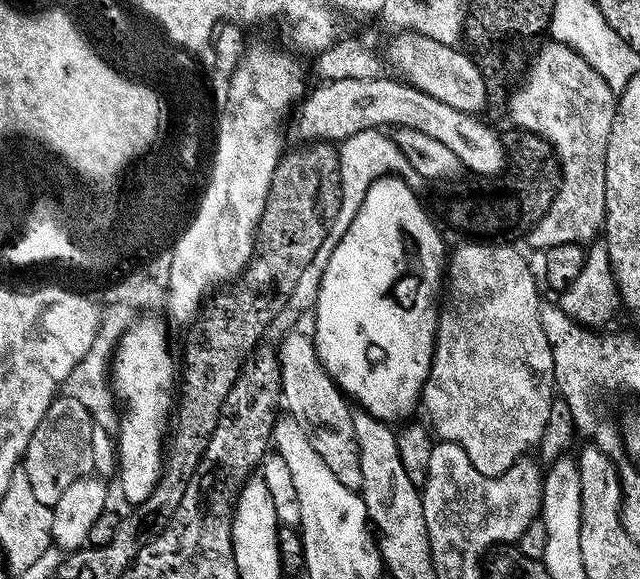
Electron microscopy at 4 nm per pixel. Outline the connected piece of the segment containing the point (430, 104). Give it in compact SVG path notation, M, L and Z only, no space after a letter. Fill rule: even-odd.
M390 78L335 80L318 84L319 87L312 88L298 104L292 131L304 141L332 142L344 141L360 131L410 127L447 145L466 172L493 175L504 165L505 159L507 163L507 151L501 148L500 137L484 118L460 112L413 86Z

